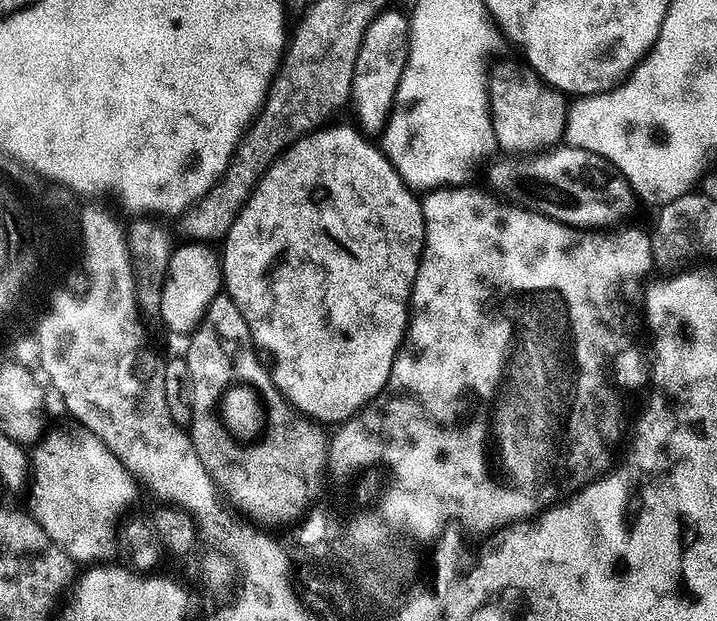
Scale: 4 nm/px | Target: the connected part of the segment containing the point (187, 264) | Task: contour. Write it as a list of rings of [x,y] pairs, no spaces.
[[[208,242],[177,243],[169,260],[168,276],[162,290],[159,319],[172,332],[191,334],[199,328],[204,316],[208,313],[210,302],[222,292],[222,256]]]

